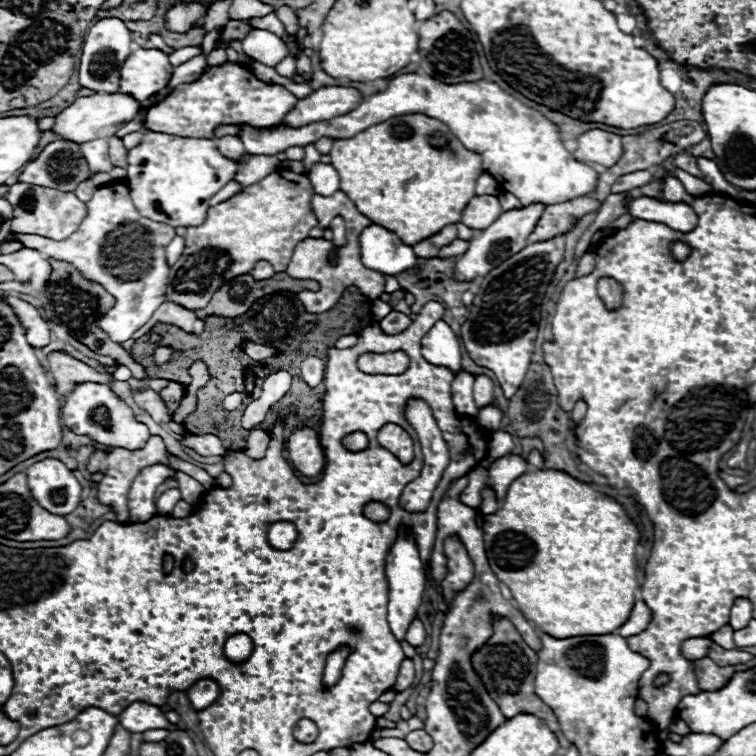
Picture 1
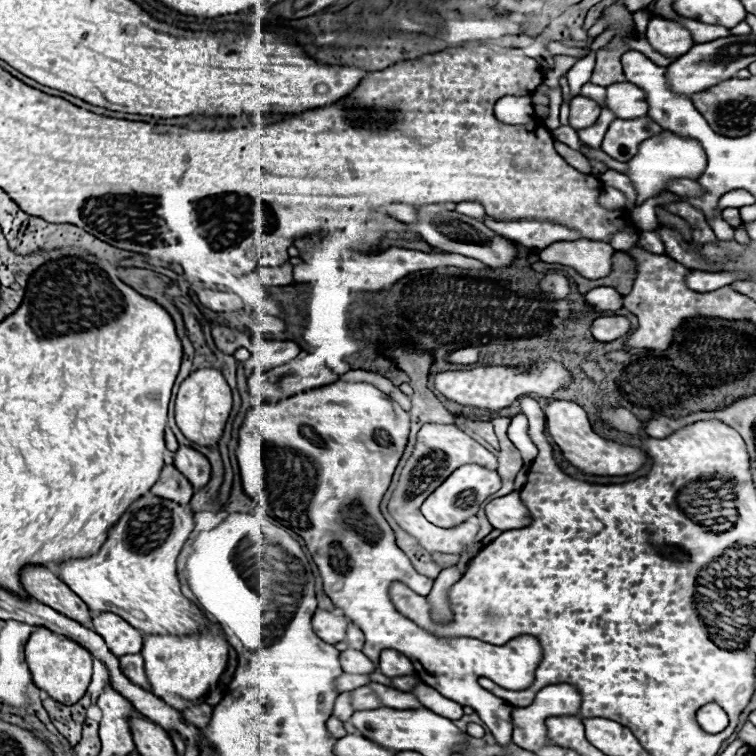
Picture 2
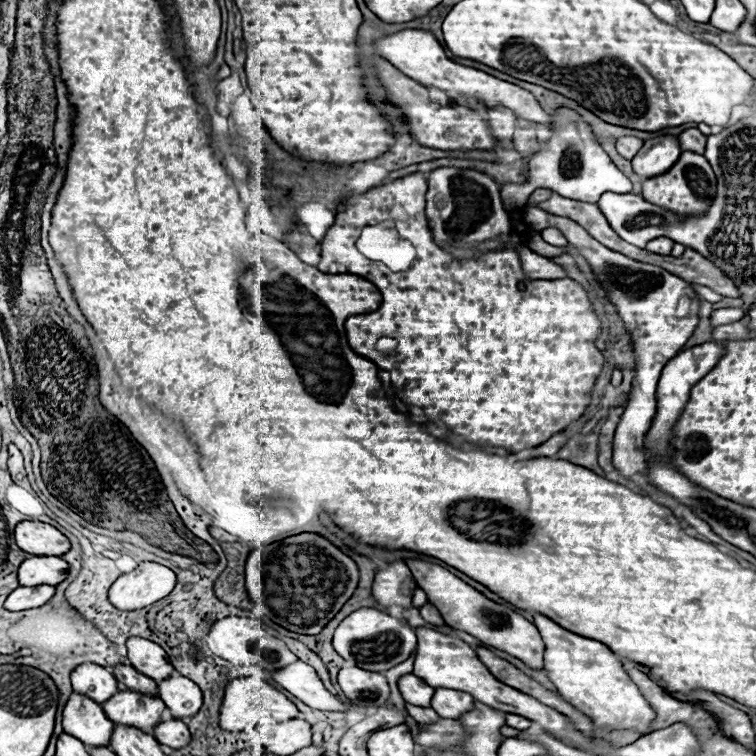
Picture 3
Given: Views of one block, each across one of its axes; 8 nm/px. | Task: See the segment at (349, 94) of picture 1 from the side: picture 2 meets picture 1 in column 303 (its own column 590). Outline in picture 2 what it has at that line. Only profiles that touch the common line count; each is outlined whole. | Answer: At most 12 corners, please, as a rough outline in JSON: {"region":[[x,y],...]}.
{"region":[[576,96],[570,100],[568,124],[584,130],[600,116],[598,102]]}

